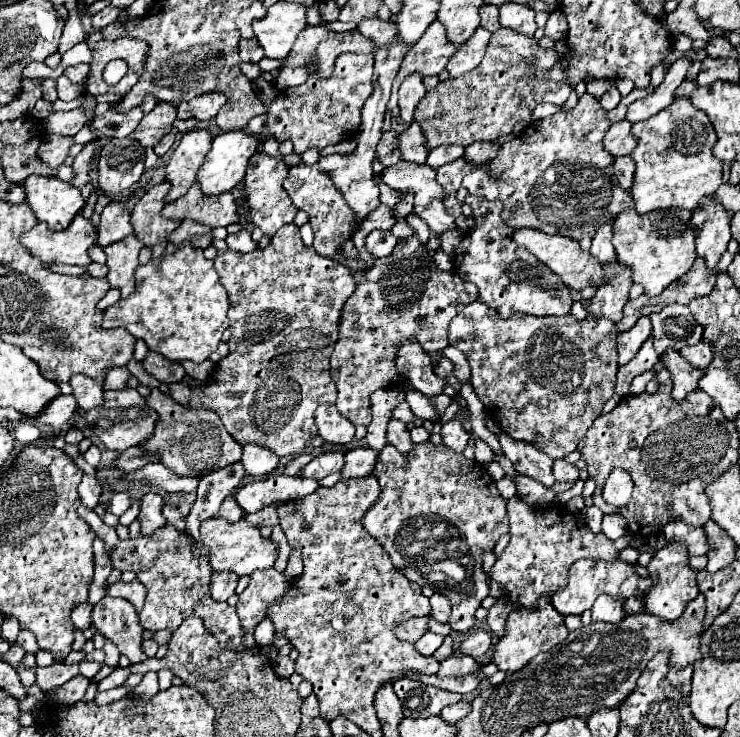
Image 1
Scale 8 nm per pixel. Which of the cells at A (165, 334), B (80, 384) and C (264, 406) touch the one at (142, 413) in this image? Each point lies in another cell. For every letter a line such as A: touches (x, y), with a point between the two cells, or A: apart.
A: apart
B: touches (97, 406)
C: apart

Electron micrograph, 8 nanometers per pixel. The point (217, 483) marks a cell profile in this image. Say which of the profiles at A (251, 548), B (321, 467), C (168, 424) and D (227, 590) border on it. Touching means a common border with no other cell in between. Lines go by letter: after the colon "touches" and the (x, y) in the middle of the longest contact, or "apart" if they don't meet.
A: touches (201, 524)
B: apart
C: touches (218, 469)
D: apart

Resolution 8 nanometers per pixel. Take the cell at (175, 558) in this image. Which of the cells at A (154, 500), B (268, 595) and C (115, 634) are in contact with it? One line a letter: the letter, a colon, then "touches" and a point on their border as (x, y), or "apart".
A: touches (154, 531)
B: touches (243, 629)
C: touches (140, 621)

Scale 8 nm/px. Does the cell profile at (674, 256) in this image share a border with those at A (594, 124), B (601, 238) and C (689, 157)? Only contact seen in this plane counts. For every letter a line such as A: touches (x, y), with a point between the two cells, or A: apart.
A: touches (622, 212)
B: touches (612, 243)
C: touches (662, 211)

